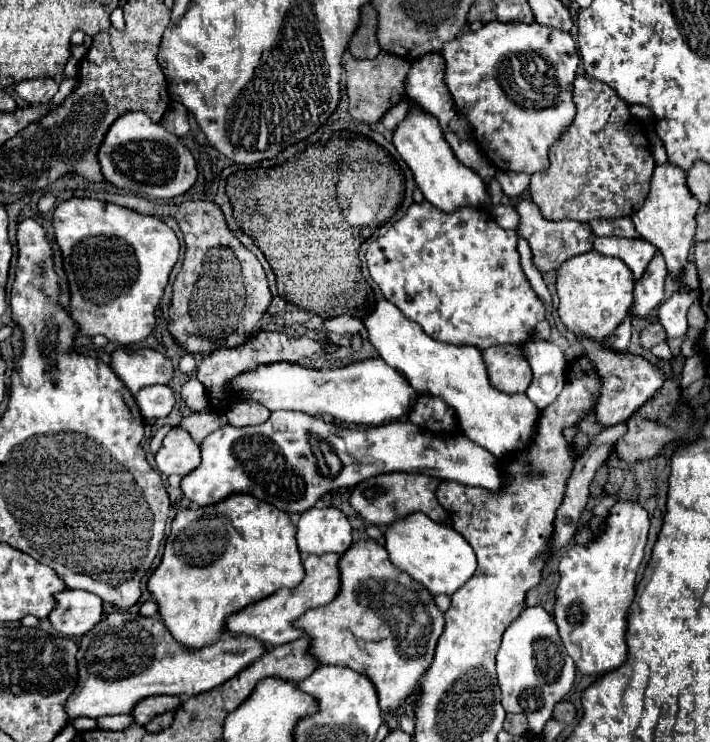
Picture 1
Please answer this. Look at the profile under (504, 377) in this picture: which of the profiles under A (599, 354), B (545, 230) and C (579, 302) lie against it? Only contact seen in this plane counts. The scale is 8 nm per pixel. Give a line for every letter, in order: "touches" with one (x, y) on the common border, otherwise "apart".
A: apart
B: apart
C: apart

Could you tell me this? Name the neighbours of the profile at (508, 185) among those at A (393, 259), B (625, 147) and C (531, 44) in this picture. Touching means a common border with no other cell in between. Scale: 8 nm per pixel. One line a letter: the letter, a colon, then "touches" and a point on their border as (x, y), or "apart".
A: apart
B: touches (529, 183)
C: touches (515, 171)

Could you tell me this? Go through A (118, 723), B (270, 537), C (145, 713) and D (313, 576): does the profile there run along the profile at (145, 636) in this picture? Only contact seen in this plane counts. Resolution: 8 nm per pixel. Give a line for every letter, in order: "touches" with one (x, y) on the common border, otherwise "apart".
A: touches (112, 714)
B: touches (181, 643)
C: touches (155, 695)
D: touches (247, 636)

